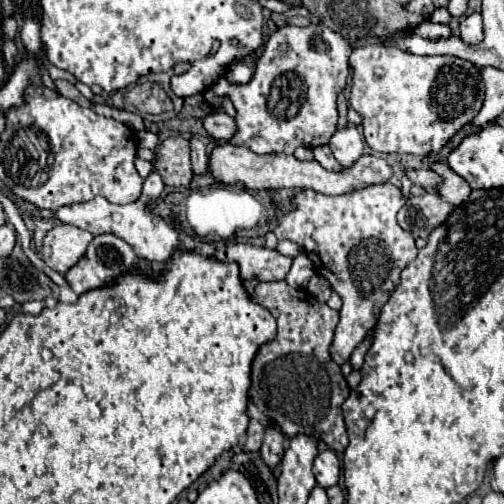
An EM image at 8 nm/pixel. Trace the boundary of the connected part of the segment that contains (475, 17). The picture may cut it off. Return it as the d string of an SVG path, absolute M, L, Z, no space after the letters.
M471 14L471 16L465 16L461 20L461 40L465 44L475 44L475 42L481 42L483 40L483 26L481 26L481 14Z

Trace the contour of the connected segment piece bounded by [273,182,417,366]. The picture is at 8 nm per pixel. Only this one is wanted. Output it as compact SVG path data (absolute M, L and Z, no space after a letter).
M391 182L365 186L349 194L327 196L315 190L301 190L291 198L293 210L285 212L275 226L277 240L291 240L303 248L307 258L315 264L333 292L343 300L339 310L339 324L331 344L331 358L335 364L345 364L351 352L363 342L379 320L383 302L399 284L401 270L415 260L415 238L407 234L395 220L407 196Z

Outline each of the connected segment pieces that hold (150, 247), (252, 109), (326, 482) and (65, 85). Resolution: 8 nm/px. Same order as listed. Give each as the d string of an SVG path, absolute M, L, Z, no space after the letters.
M151 172L145 182L143 182L143 192L141 198L133 204L111 204L105 198L93 198L91 202L85 204L71 204L71 206L61 206L55 210L55 218L63 224L73 224L77 228L83 228L87 232L91 232L93 236L97 234L115 234L117 238L125 240L139 258L151 262L151 264L163 264L167 262L167 258L171 258L171 254L175 252L175 248L179 246L179 234L177 230L173 230L169 224L165 224L159 216L149 212L149 202L153 202L155 198L159 198L163 192L163 180L157 172Z
M311 22L309 26L283 26L267 40L267 50L257 60L257 70L253 80L247 84L229 84L225 77L219 78L212 86L218 96L229 96L237 110L237 134L231 140L235 146L251 148L257 154L283 152L293 154L295 148L315 148L327 144L337 130L337 96L343 92L349 76L349 42L337 32L329 30L321 22Z
M325 450L325 452L317 454L313 472L315 472L315 480L321 488L335 486L339 482L339 474L341 474L341 464L339 464L337 454L333 450Z
M55 80L55 86L57 86L59 94L63 94L65 98L71 98L71 100L75 100L75 102L83 102L81 92L79 92L71 82L67 82L67 80Z

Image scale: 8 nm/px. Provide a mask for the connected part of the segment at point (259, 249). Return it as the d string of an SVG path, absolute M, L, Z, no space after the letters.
M227 244L223 248L219 246L213 252L213 258L221 262L237 262L241 280L285 280L291 268L291 258L279 254L277 250L251 244Z

